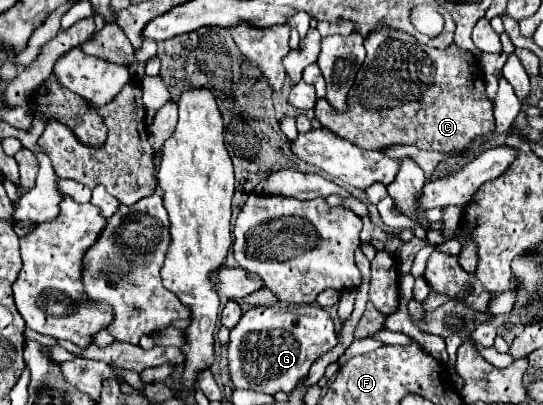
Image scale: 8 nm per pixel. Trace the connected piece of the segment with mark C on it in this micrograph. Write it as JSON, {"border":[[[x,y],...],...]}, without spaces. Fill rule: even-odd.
{"border":[[[379,26],[365,38],[367,58],[361,64],[355,84],[347,94],[347,110],[337,112],[327,98],[315,104],[315,118],[321,126],[345,136],[365,150],[389,146],[417,146],[419,150],[465,150],[469,142],[495,128],[493,104],[485,96],[485,78],[479,60],[459,46],[443,50],[429,48],[403,34]]]}

